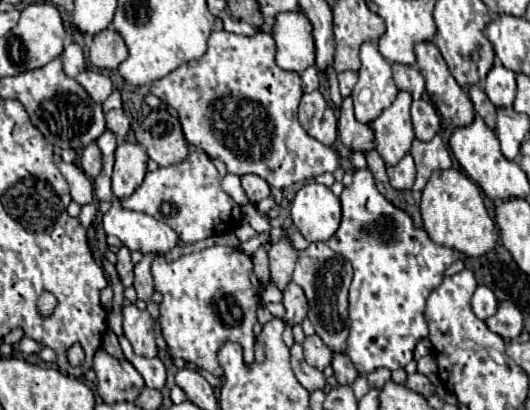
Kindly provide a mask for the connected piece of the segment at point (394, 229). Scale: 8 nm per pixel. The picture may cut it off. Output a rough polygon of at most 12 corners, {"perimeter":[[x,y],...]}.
{"perimeter":[[344,187],[328,241],[354,267],[346,355],[396,371],[460,253],[380,195]]}

